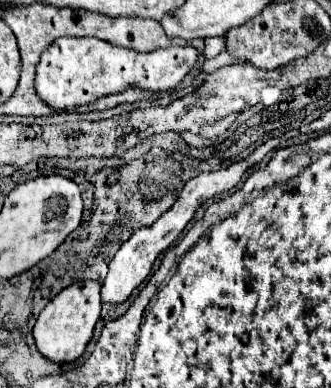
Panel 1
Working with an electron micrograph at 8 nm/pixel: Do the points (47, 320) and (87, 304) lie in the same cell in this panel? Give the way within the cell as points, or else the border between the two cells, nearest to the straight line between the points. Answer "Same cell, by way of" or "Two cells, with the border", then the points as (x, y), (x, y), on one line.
Same cell, by way of (69, 320)

